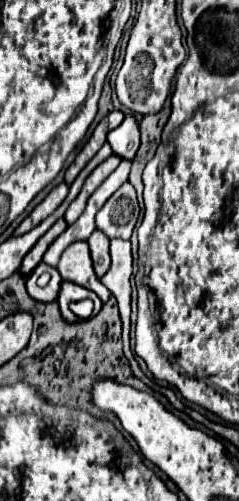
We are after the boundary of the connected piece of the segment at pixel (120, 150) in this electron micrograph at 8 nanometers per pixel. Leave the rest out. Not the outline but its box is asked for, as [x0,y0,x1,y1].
[107,116,139,160]

